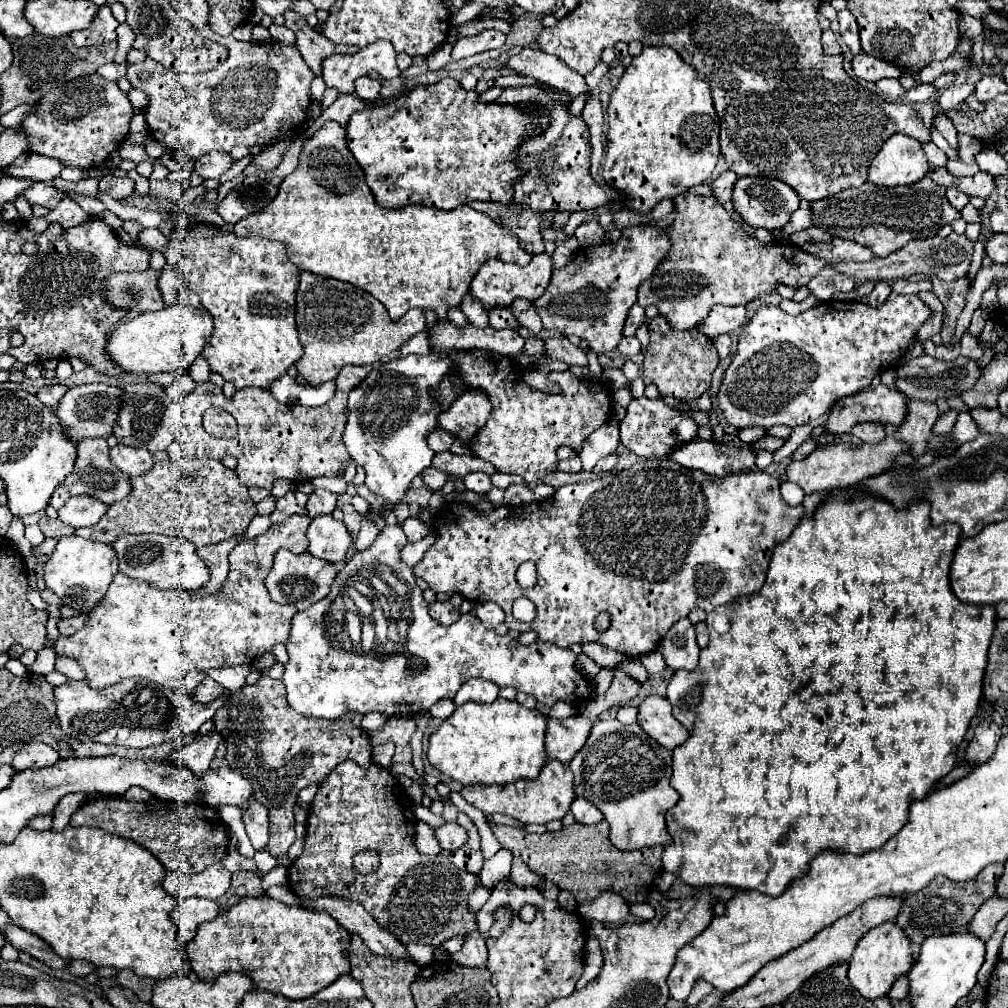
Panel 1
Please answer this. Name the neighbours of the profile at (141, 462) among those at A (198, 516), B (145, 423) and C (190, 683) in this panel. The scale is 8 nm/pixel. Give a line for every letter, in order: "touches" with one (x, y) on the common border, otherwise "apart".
A: touches (144, 473)
B: touches (137, 447)
C: apart

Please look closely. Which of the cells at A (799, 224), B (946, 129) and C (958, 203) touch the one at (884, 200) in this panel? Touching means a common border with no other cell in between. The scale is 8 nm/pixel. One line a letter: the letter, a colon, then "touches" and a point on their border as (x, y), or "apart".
A: touches (812, 214)
B: apart
C: touches (949, 201)

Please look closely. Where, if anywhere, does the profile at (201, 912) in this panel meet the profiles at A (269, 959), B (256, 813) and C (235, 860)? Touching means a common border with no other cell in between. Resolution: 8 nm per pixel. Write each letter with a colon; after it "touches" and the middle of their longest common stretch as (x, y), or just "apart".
A: touches (208, 920)
B: apart
C: apart

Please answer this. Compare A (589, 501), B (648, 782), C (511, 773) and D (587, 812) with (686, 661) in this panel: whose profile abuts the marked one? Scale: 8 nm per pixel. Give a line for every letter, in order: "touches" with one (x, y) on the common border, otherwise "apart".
A: touches (669, 628)
B: apart
C: apart
D: apart

